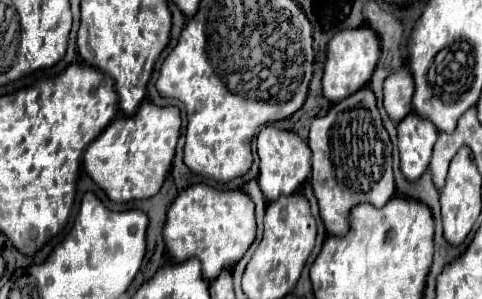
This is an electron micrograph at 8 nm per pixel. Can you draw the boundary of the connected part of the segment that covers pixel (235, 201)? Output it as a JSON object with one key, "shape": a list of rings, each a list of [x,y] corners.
{"shape":[[[198,183],[184,189],[168,209],[168,219],[162,231],[166,251],[174,263],[198,257],[202,275],[212,281],[222,269],[232,269],[256,239],[254,203],[242,191],[218,191],[210,185]]]}

